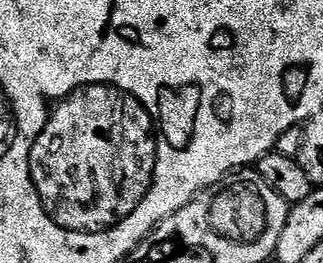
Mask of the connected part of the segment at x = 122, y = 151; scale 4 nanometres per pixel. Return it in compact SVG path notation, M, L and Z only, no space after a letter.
M94 88L76 94L48 126L32 154L34 164L38 164L32 170L46 208L54 212L60 224L78 230L106 230L114 226L122 216L126 216L142 198L150 178L148 172L152 170L152 142L148 140L150 132L146 114L140 110L138 126L130 114L134 108L138 108L138 104L118 92Z

